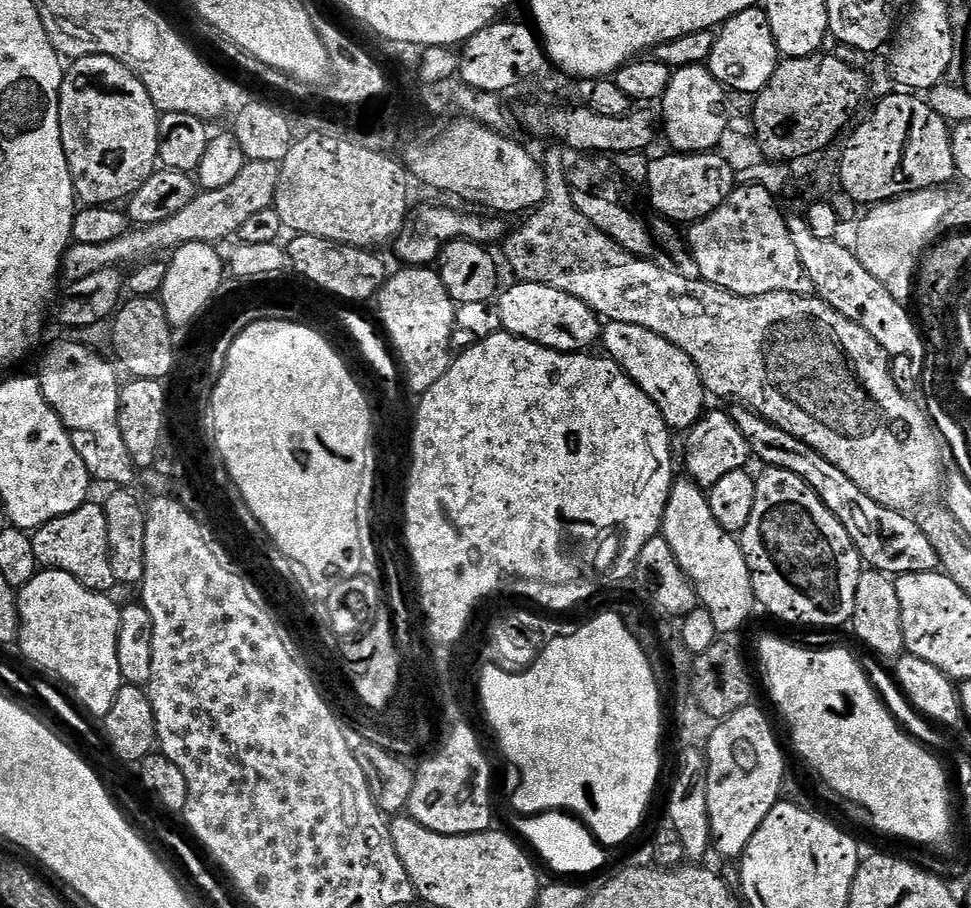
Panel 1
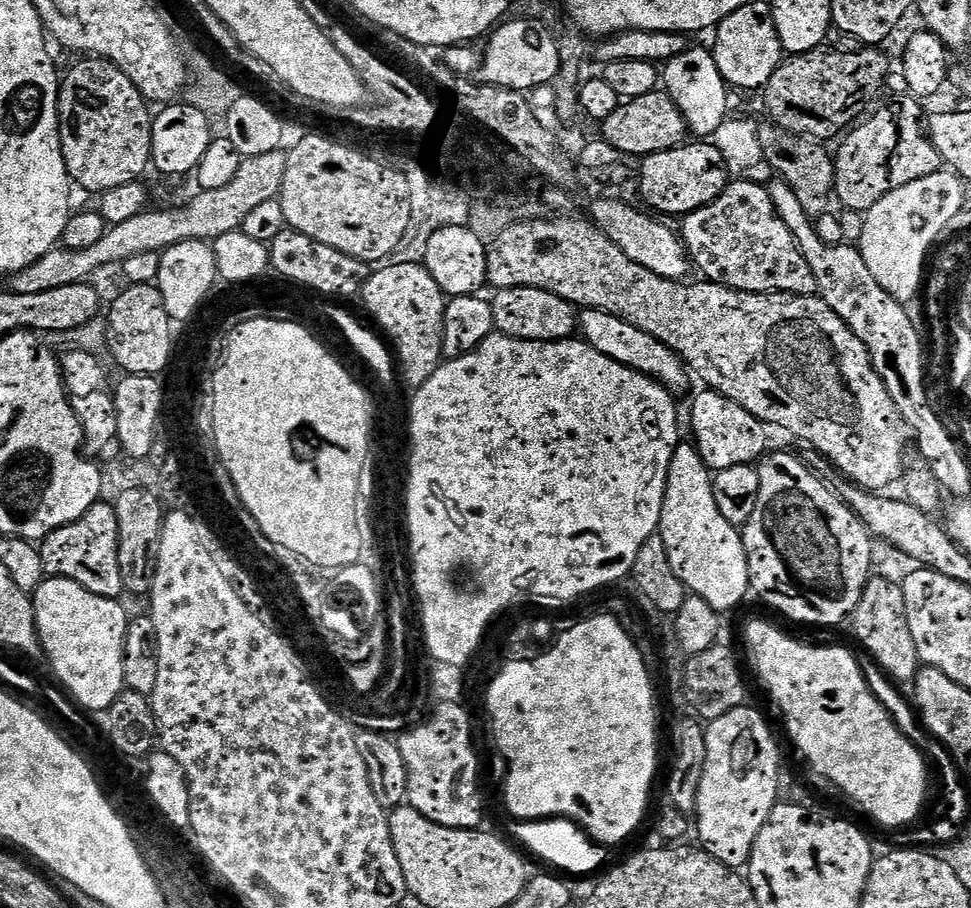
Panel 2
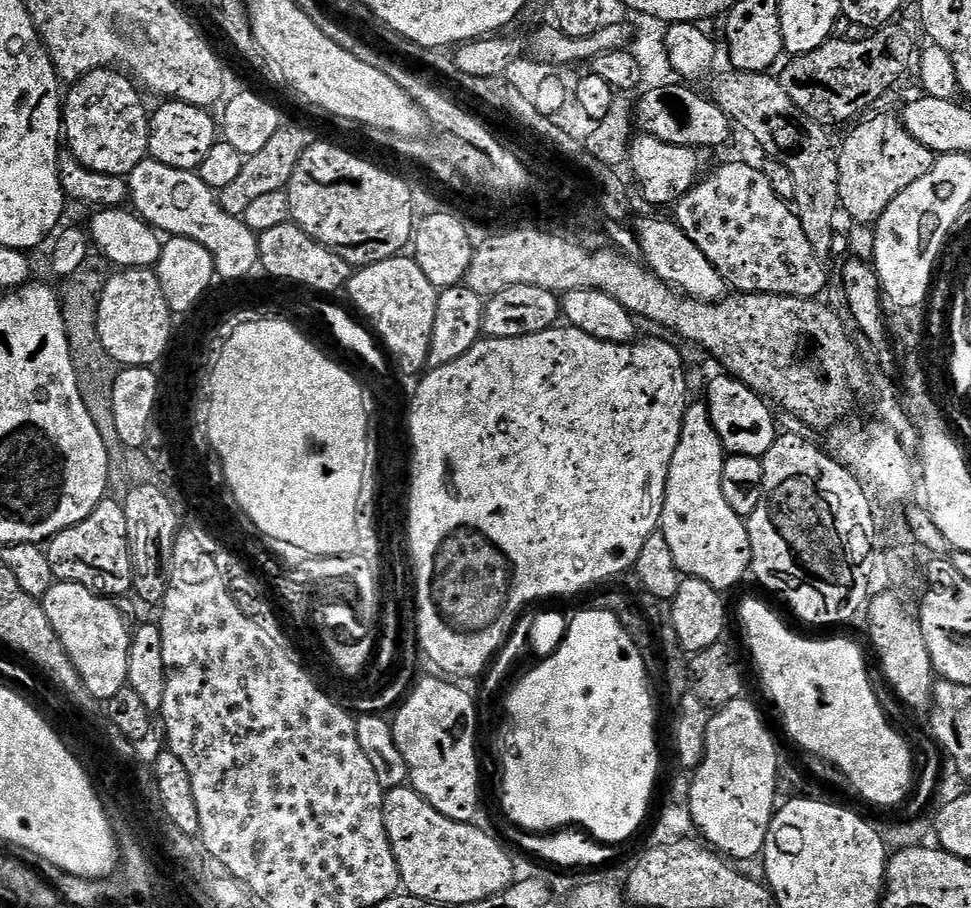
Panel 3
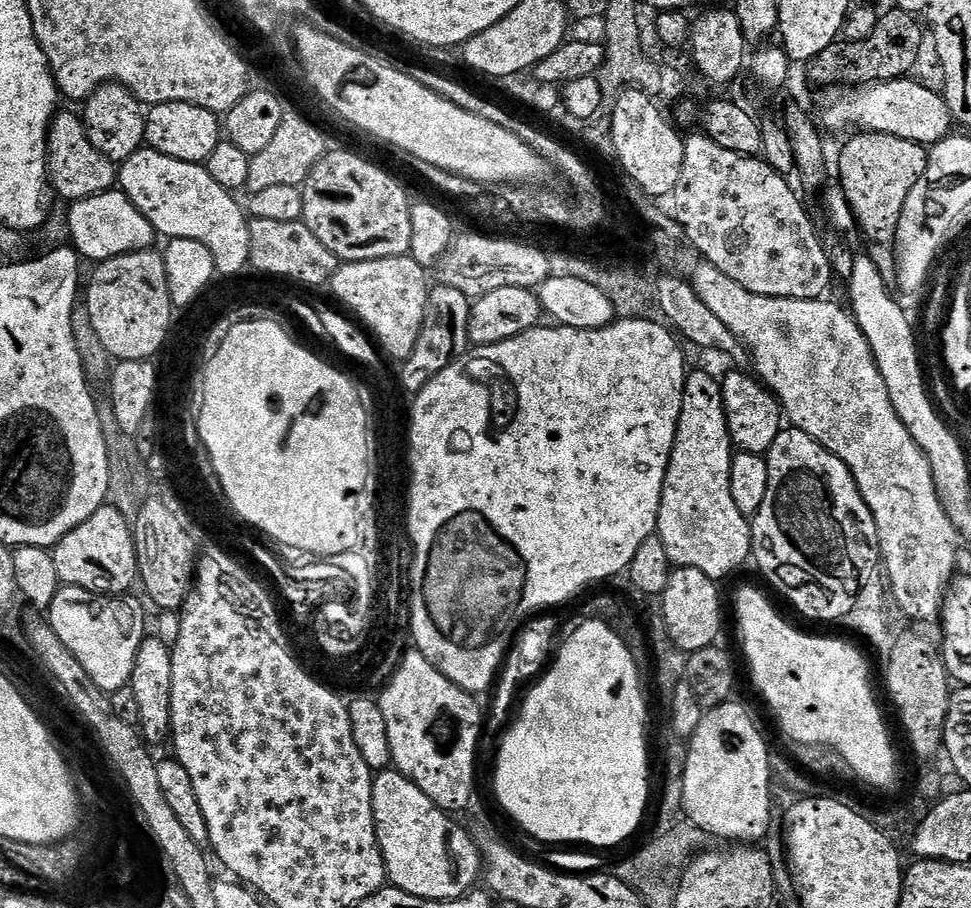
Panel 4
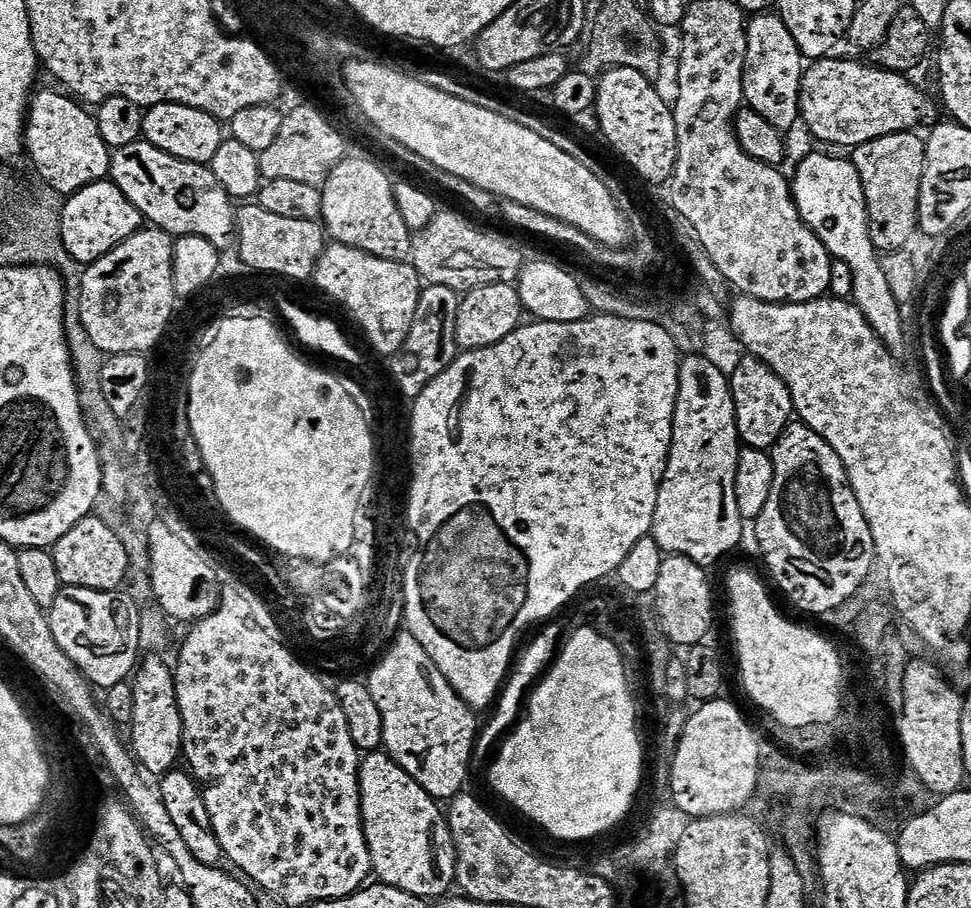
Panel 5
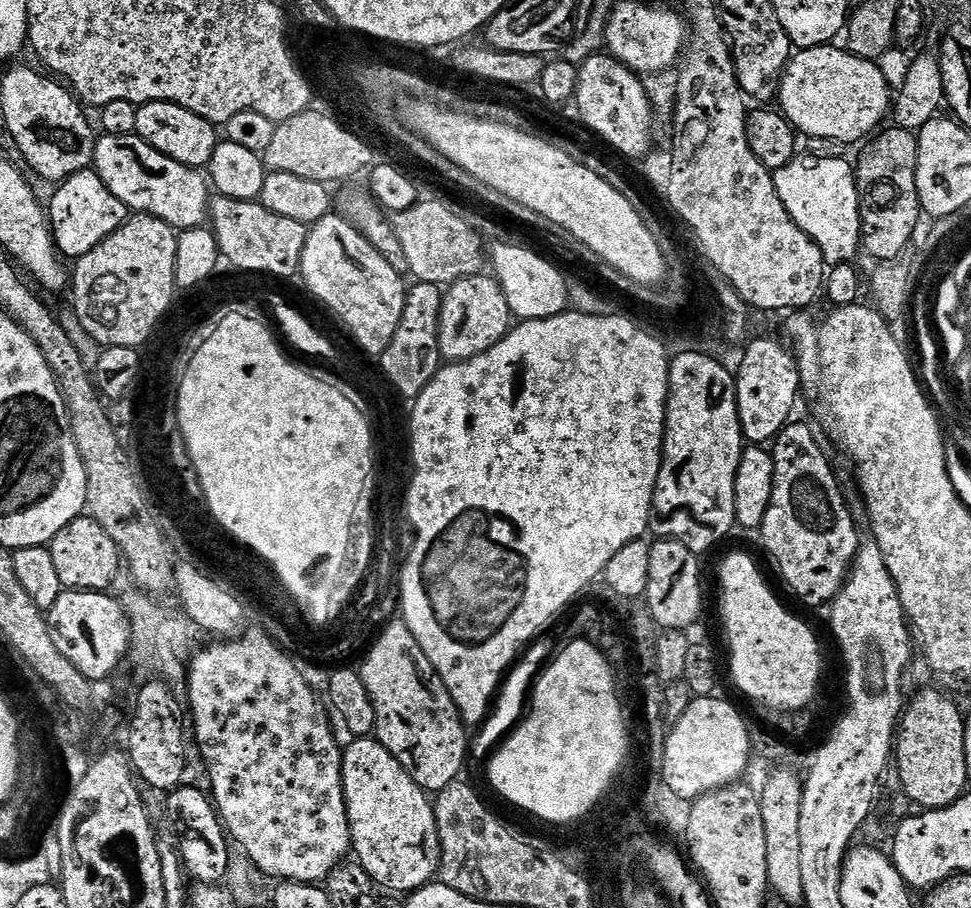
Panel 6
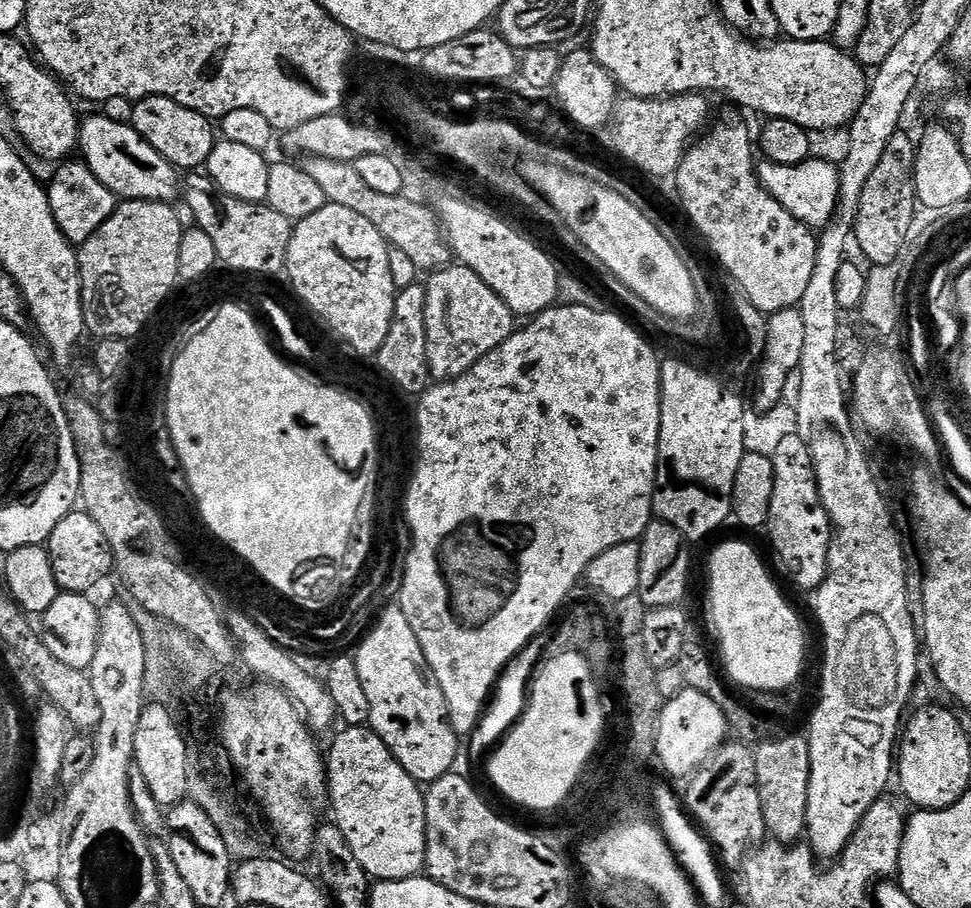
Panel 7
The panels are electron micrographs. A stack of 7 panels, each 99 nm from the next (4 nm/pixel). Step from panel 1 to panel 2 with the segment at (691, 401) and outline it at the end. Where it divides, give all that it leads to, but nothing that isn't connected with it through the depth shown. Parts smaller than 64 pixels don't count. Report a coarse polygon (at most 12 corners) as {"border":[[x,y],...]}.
{"border":[[601,308],[579,313],[583,339],[619,364],[688,388],[675,351],[624,317]]}

